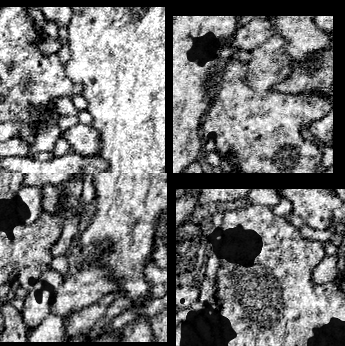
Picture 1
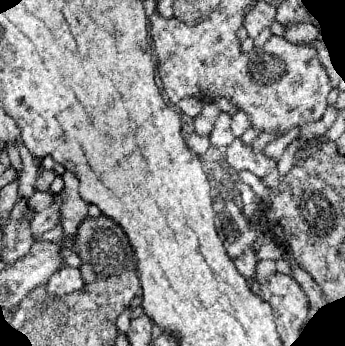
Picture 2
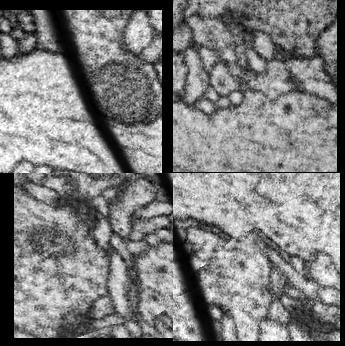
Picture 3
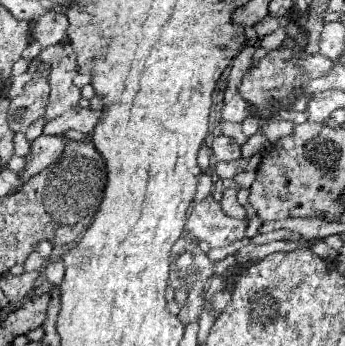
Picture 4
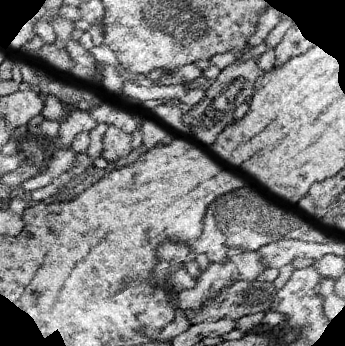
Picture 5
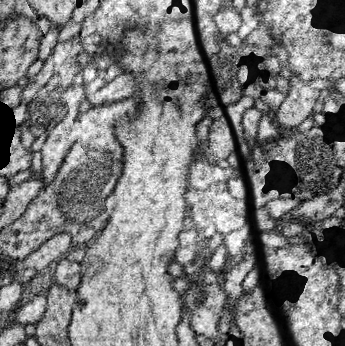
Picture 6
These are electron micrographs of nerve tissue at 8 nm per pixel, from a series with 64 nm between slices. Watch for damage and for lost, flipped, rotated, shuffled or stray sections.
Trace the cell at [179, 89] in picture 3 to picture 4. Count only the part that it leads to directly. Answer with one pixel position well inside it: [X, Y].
[46, 149]

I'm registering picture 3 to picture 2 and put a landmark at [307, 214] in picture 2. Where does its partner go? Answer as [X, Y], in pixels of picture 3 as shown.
[65, 236]

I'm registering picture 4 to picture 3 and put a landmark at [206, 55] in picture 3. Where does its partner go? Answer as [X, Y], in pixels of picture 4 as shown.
[40, 118]

